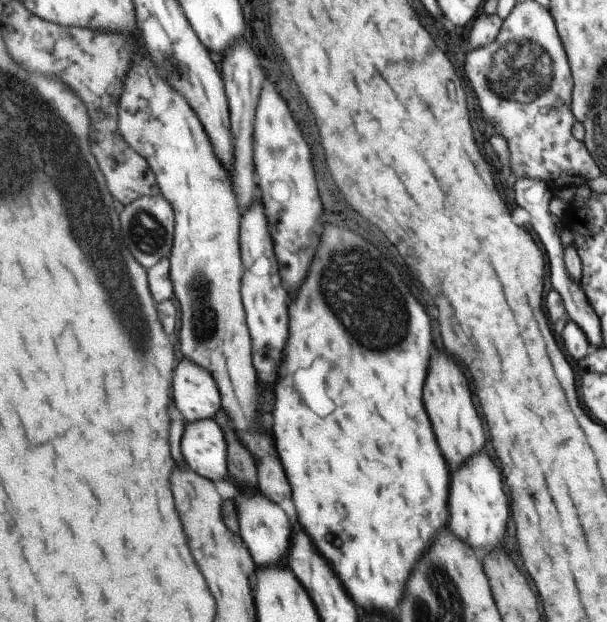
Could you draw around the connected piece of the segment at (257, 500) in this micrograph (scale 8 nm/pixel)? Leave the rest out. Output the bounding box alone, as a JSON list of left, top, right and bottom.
[234,490,292,566]

